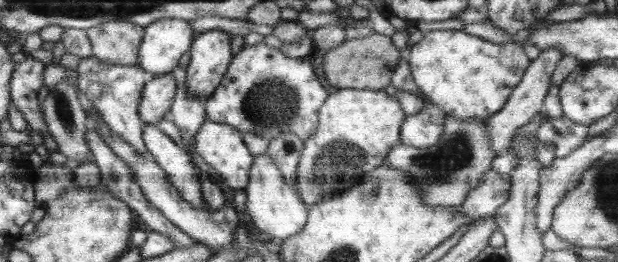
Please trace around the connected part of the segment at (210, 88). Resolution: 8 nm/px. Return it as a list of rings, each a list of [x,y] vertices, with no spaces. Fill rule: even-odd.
[[[209,31],[196,34],[196,38],[190,48],[190,62],[186,66],[186,95],[197,99],[200,103],[206,103],[220,84],[222,76],[226,74],[232,60],[231,48],[232,35],[223,31]]]

